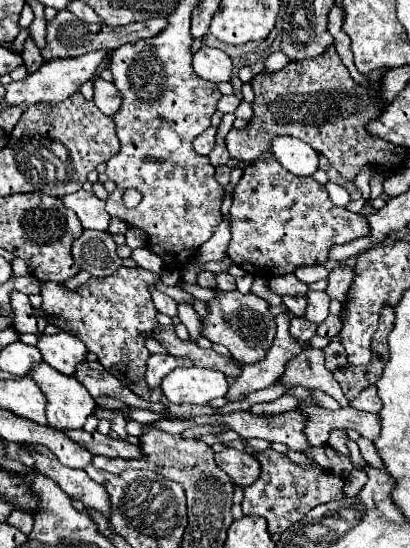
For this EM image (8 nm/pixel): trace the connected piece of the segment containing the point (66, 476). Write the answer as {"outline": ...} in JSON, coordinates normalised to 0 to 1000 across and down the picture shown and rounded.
{"outline":[[[80,828],[80,836],[85,861],[134,876],[154,898],[163,898],[183,912],[198,912],[212,931],[237,931],[241,938],[256,938],[256,945],[266,945],[266,901],[246,883],[227,880],[207,865],[207,858],[163,854],[144,839],[124,839],[100,828]]]}

